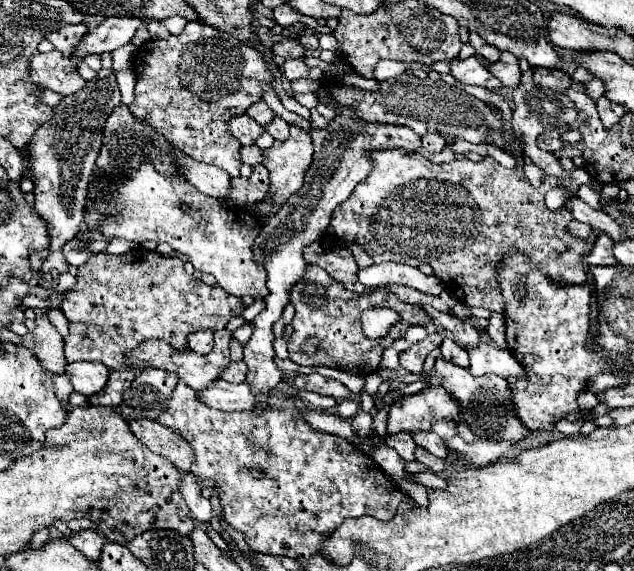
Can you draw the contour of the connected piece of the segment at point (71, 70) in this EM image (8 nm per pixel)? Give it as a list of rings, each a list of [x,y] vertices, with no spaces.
[[[57,50],[47,54],[37,52],[31,58],[29,70],[33,82],[37,82],[41,88],[59,92],[63,96],[75,94],[85,86],[85,80],[79,76],[75,62],[71,58],[65,58]]]

